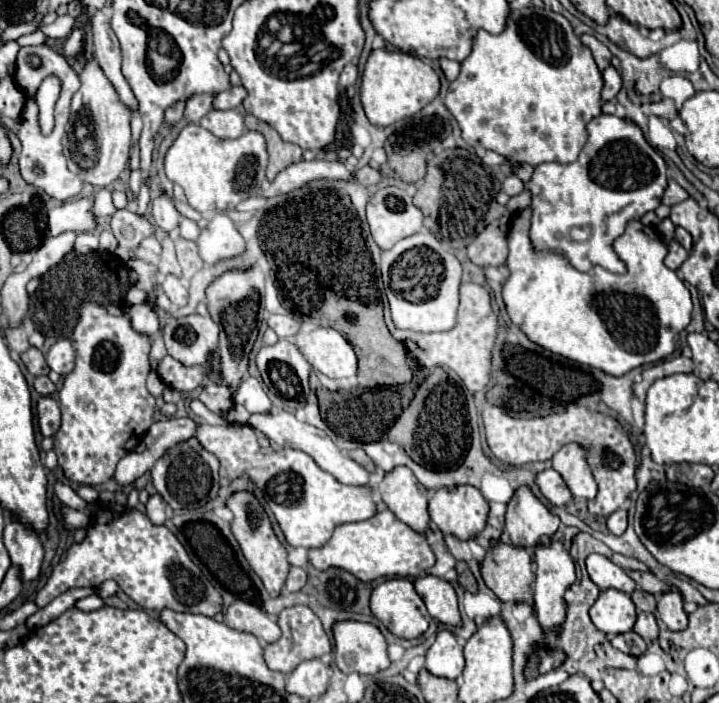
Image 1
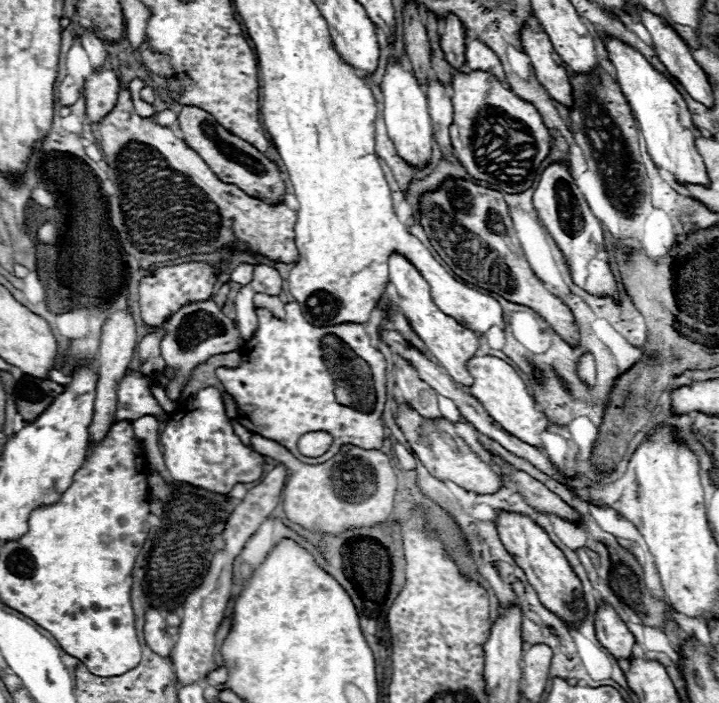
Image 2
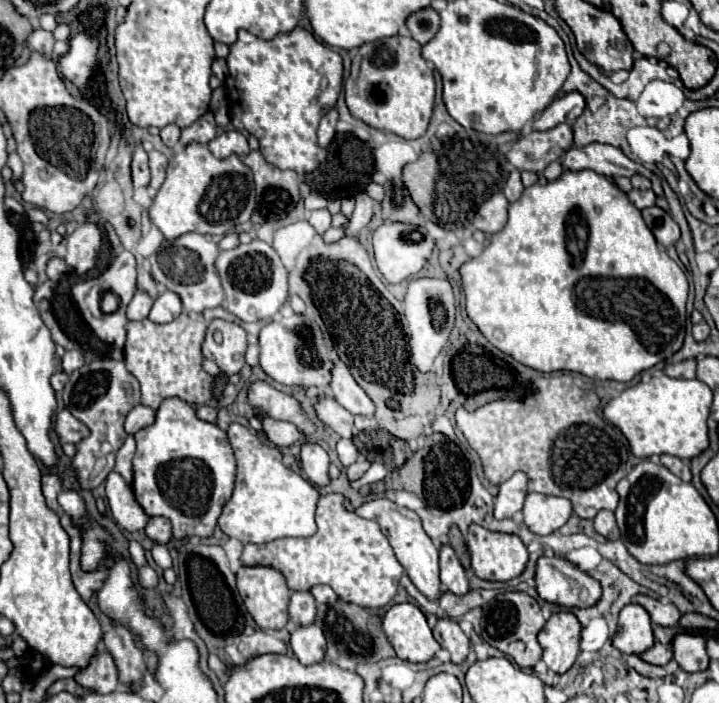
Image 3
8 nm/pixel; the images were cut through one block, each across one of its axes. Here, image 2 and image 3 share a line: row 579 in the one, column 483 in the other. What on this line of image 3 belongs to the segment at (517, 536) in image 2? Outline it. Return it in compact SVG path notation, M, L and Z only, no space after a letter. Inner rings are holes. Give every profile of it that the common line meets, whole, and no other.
M470 524L466 534L472 570L484 580L510 580L516 578L526 562L528 550L516 534L498 534L484 526Z

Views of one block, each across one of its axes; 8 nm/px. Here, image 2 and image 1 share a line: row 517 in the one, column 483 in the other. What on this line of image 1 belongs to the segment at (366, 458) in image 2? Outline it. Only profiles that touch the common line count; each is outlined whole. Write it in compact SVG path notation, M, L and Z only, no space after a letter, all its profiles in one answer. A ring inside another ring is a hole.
M464 282L460 286L460 308L458 308L458 322L448 332L412 332L412 330L396 330L394 336L404 342L408 352L426 368L434 366L448 366L454 370L466 386L470 386L470 392L484 390L490 380L492 370L492 348L496 342L496 330L498 330L498 316L492 310L490 294L480 284L468 284Z

